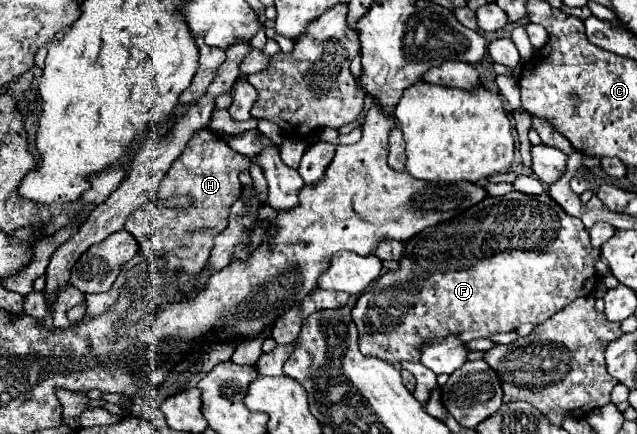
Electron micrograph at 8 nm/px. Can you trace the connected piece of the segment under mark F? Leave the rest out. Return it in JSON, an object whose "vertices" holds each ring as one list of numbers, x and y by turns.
{"vertices":[[509,192,505,196,487,196,479,204,475,204,469,210,465,210,463,214,455,216,453,220,441,222,433,228,427,228,427,230,419,232,417,236,413,236,413,240,405,242,405,256,401,258,399,270,387,272,377,282,373,282,371,288,357,300,357,304,353,308,353,322,357,324,357,332,359,332,359,350,369,358,379,358,379,360,389,362,389,364,419,362,419,352,421,352,425,342,439,340,439,338,445,338,449,334,457,334,465,342,469,342,473,338,491,338,495,334,513,332,525,322,541,324,547,318,551,318,553,314,557,314,559,310,563,310,573,300,577,300,581,296,587,296,591,292,589,282,595,278,593,260,595,260,597,254,599,254,599,250,595,250,589,244,589,234,587,234,583,222,579,218,573,218,567,212,563,212,563,208,549,194,531,196,531,194,521,194,521,192]]}

